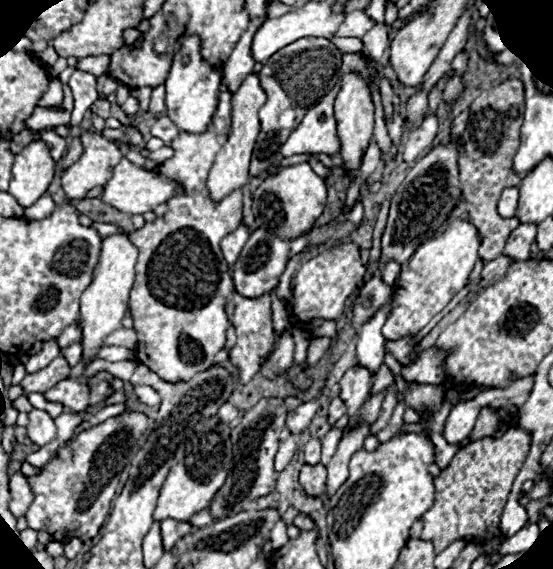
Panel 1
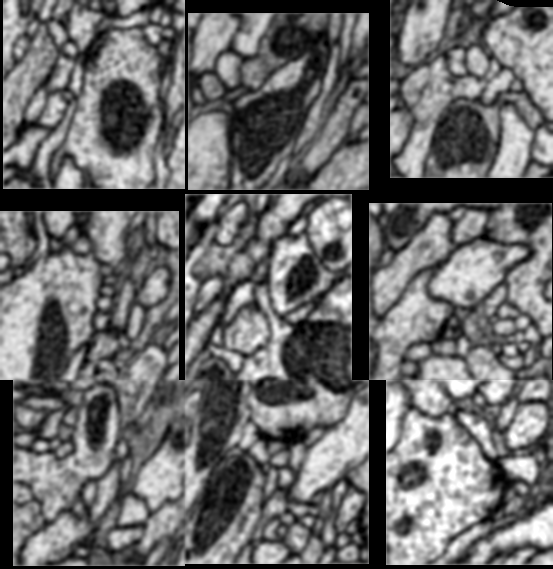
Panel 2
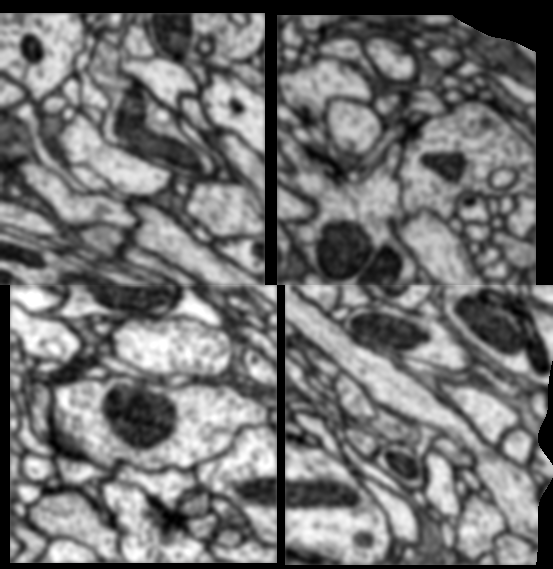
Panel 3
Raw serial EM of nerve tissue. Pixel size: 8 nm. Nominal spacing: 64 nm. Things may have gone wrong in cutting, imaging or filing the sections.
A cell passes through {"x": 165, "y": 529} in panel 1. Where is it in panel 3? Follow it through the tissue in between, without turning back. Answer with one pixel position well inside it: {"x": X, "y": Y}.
{"x": 518, "y": 446}

